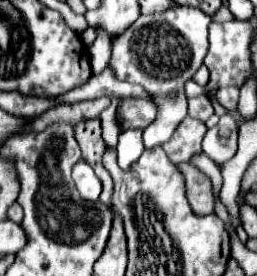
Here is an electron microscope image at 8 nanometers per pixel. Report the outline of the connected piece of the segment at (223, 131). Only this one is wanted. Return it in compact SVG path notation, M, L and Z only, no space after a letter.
M224 113L220 117L220 123L206 133L202 141L202 151L214 163L224 163L236 155L236 139L238 139L238 125L230 113Z

